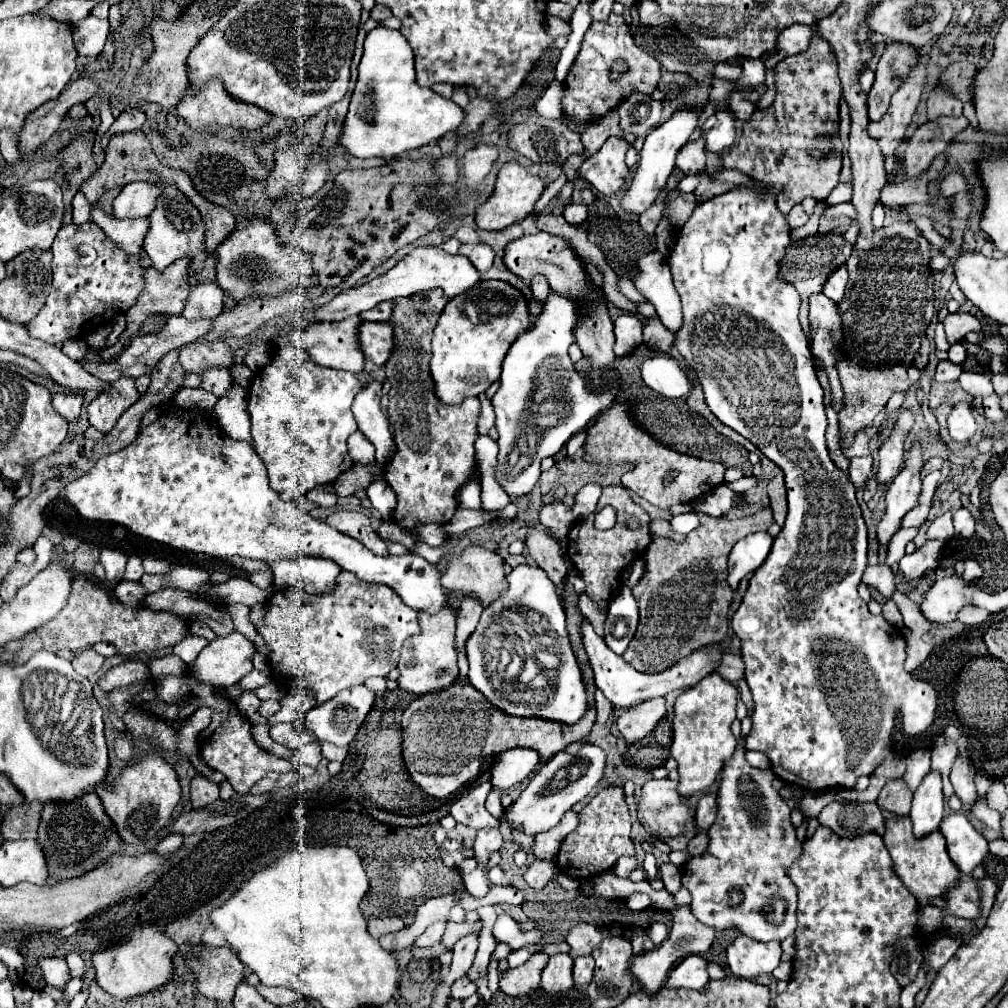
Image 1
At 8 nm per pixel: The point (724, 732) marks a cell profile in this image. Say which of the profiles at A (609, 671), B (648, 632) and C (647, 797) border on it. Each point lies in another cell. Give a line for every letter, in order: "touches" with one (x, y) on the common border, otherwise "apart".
A: touches (698, 681)
B: apart
C: touches (680, 794)

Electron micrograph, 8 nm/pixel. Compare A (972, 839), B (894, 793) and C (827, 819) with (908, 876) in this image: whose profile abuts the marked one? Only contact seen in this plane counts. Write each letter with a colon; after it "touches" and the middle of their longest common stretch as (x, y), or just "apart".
A: touches (948, 851)
B: touches (898, 813)
C: touches (884, 827)

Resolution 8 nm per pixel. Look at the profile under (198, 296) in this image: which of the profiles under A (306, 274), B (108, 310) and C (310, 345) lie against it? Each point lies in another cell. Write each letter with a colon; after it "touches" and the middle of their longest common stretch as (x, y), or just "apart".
A: touches (220, 287)
B: apart
C: apart

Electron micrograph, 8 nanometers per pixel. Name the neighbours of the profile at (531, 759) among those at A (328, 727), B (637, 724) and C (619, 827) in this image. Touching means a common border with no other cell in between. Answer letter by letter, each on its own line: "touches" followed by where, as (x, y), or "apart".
A: apart
B: apart
C: apart

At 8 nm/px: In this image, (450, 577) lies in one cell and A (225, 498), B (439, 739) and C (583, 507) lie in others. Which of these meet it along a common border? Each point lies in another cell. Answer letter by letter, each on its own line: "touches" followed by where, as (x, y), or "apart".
A: touches (440, 581)
B: apart
C: apart

